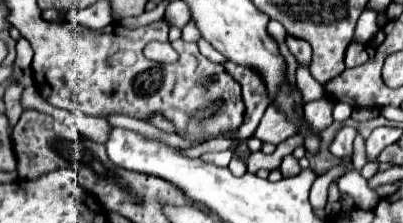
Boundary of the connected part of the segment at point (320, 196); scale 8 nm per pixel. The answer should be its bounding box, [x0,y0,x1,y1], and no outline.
[310,162,348,206]

